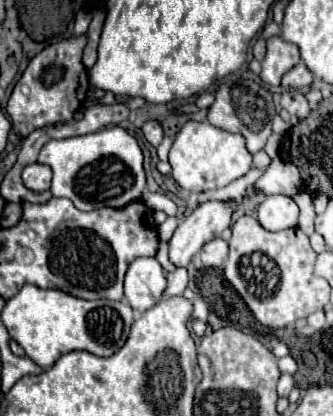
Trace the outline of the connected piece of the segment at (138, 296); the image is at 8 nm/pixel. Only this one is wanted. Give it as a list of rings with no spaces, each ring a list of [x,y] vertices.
[[[135,258],[125,274],[125,300],[133,310],[145,312],[161,300],[165,286],[163,268],[155,258]]]

